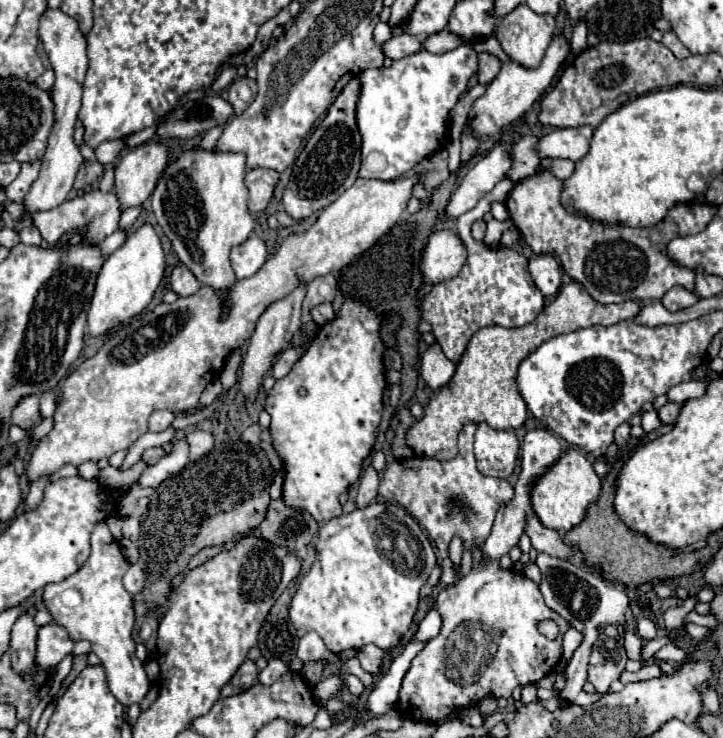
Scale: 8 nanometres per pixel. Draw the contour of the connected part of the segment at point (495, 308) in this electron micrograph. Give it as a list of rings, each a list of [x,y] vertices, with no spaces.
[[[510,178],[498,182],[492,192],[488,192],[472,210],[458,218],[458,236],[468,250],[468,260],[454,280],[432,286],[422,298],[422,320],[432,324],[436,342],[452,362],[460,360],[468,340],[480,328],[496,324],[504,328],[520,328],[532,322],[544,306],[542,292],[538,292],[538,288],[530,280],[528,260],[522,254],[508,256],[508,250],[512,248],[490,248],[484,242],[476,242],[468,230],[468,216],[476,216],[476,210],[490,210],[490,206],[498,200],[496,196],[500,196],[500,200],[504,202],[512,186],[514,182]]]

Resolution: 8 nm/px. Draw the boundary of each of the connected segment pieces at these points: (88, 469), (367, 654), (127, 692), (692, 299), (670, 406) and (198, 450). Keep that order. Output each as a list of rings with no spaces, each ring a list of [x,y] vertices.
[[[92,461],[85,462],[78,467],[78,475],[84,479],[94,479],[98,472],[100,472],[100,469],[97,463]]]
[[[366,644],[366,646],[362,646],[362,648],[358,650],[356,656],[358,656],[358,660],[360,660],[360,664],[362,664],[362,668],[364,668],[366,672],[378,674],[380,664],[382,664],[382,656],[384,656],[384,652],[382,652],[378,646]]]
[[[98,522],[94,526],[90,540],[92,552],[84,566],[64,582],[44,586],[44,604],[54,622],[70,632],[72,640],[88,640],[92,644],[92,652],[106,668],[108,686],[116,700],[124,706],[138,704],[146,696],[150,682],[146,678],[144,664],[134,656],[136,642],[132,640],[132,596],[122,586],[122,576],[130,564],[124,558],[120,544],[110,534],[106,522]]]
[[[672,288],[670,292],[666,292],[666,296],[662,296],[662,304],[666,310],[674,312],[674,310],[682,310],[688,308],[692,304],[696,304],[700,298],[694,292],[688,292],[684,288]]]
[[[668,402],[668,404],[664,404],[660,410],[658,410],[658,416],[660,416],[660,420],[662,420],[662,424],[674,424],[674,420],[678,418],[678,414],[680,414],[680,404],[674,404],[674,402]]]
[[[196,430],[188,434],[188,444],[190,444],[190,460],[198,460],[214,448],[214,438],[208,432]]]

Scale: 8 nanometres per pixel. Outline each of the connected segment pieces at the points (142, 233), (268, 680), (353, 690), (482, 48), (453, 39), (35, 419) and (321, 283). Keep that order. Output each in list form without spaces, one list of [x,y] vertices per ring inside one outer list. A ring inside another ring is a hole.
[[[144,224],[132,234],[128,234],[126,242],[114,250],[102,264],[102,272],[98,272],[94,296],[88,310],[88,332],[90,336],[100,336],[116,324],[138,316],[152,300],[158,284],[164,276],[164,250],[160,246],[160,238],[152,224]]]
[[[270,660],[268,666],[258,672],[258,680],[256,680],[256,682],[264,684],[264,686],[270,686],[270,684],[274,684],[282,674],[286,674],[286,672],[300,672],[300,670],[302,670],[302,662],[298,662],[298,660],[294,660],[294,662],[290,662],[290,664],[282,662],[282,660]]]
[[[346,674],[346,676],[344,676],[344,684],[346,684],[346,688],[348,688],[348,692],[350,692],[352,696],[360,696],[360,694],[366,690],[366,686],[362,684],[362,680],[356,678],[356,676],[352,676],[352,674]]]
[[[495,34],[479,39],[486,39],[486,41],[476,40],[473,42],[473,48],[478,54],[482,52],[494,54],[494,56],[496,56],[502,63],[506,63],[510,60],[506,53],[503,51],[500,43],[496,41],[497,38]]]
[[[442,30],[434,36],[428,36],[422,40],[422,50],[428,50],[432,54],[442,54],[442,52],[448,52],[448,50],[454,50],[462,44],[462,36],[454,36],[454,32],[450,30]]]
[[[26,396],[26,400],[18,402],[18,408],[12,412],[12,422],[24,430],[34,428],[42,418],[38,410],[38,398],[40,396]]]
[[[332,274],[314,278],[306,286],[306,298],[302,304],[302,328],[308,334],[308,338],[312,338],[316,334],[316,328],[318,328],[310,318],[310,310],[322,302],[334,300],[334,294],[336,294],[336,278]]]

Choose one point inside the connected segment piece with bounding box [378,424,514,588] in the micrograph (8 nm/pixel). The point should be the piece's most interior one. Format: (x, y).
(452, 498)

